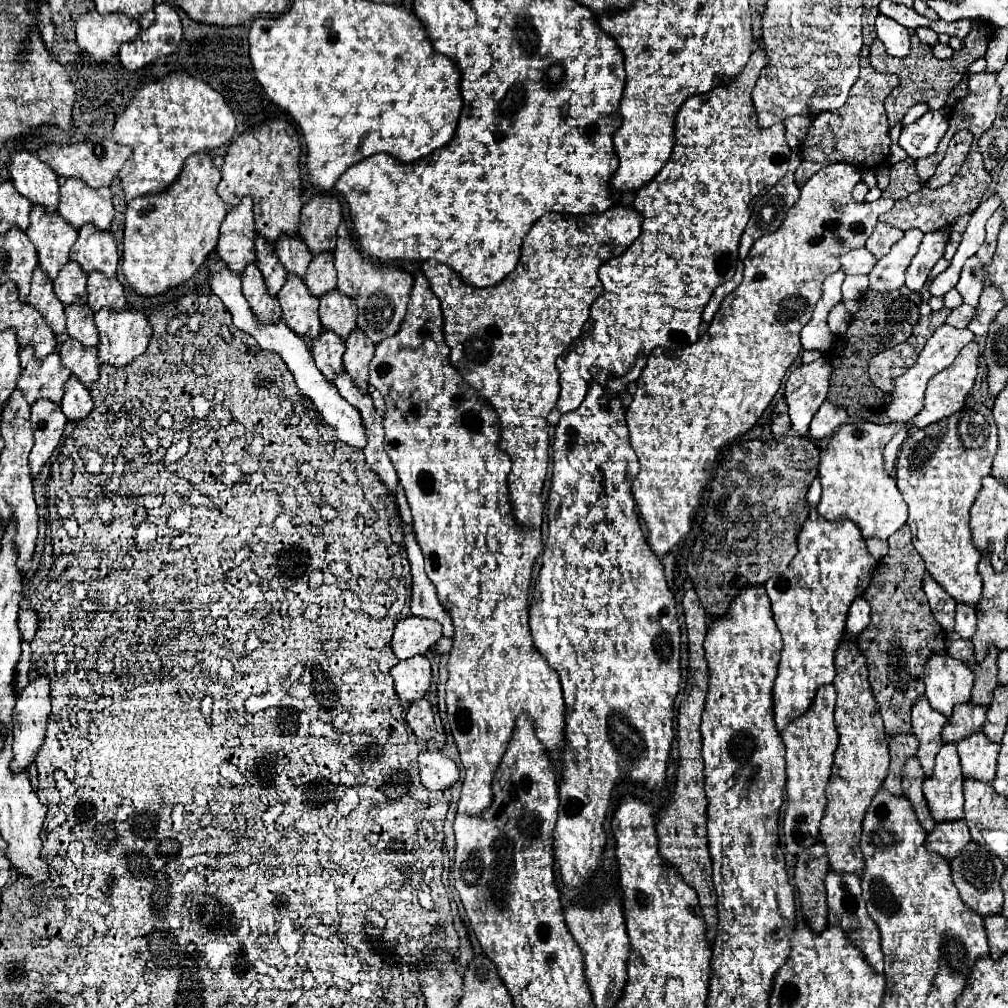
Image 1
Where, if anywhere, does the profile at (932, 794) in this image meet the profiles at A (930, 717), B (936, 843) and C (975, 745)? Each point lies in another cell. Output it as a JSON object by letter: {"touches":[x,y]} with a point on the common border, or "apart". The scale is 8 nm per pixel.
{"A":{"touches":[934,761]},"B":{"touches":[949,820]},"C":{"touches":[959,760]}}

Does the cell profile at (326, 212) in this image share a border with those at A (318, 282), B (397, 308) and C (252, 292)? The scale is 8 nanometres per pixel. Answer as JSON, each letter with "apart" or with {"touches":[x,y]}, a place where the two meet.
{"A":{"touches":[324,252]},"B":{"touches":[337,236]},"C":"apart"}

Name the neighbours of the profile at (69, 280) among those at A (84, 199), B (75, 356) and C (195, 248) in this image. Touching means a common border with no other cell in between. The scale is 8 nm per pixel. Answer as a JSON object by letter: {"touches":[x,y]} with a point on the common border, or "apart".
{"A":"apart","B":"apart","C":"apart"}

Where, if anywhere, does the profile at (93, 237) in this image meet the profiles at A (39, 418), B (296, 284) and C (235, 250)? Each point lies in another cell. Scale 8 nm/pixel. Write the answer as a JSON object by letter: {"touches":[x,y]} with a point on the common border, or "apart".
{"A":"apart","B":"apart","C":"apart"}

